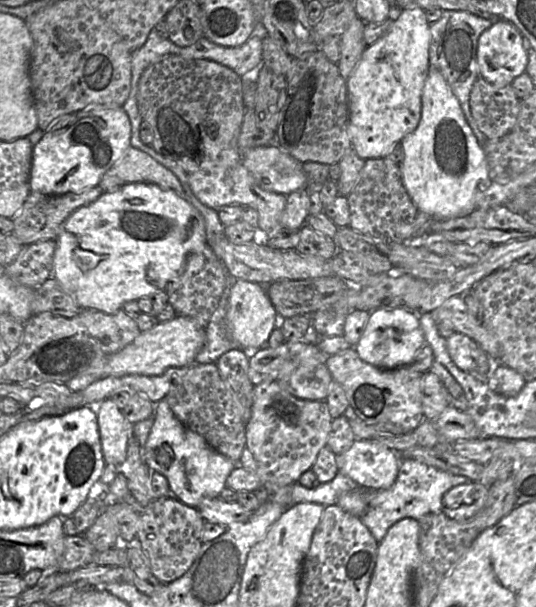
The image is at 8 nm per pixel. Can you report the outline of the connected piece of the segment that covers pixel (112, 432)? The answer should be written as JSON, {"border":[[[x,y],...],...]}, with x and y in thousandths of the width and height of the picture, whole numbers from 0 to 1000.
{"border":[[[205,659],[190,661],[181,684],[187,736],[196,763],[216,768],[235,756],[239,717],[228,679]]]}

